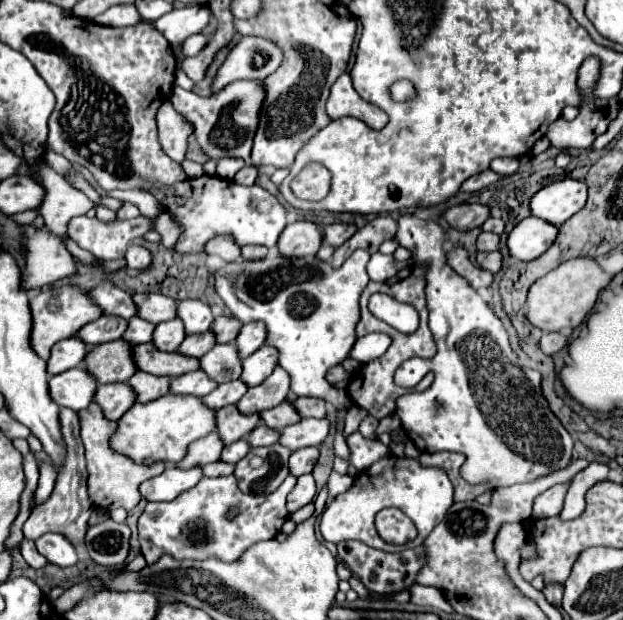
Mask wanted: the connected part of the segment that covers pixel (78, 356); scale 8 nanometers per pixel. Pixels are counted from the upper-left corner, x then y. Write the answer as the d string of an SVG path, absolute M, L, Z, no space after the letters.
M75 337L63 339L63 341L55 343L55 347L51 347L51 355L47 359L47 373L57 375L67 369L73 369L83 363L85 355L87 355L85 343L79 343L79 339L75 339Z

